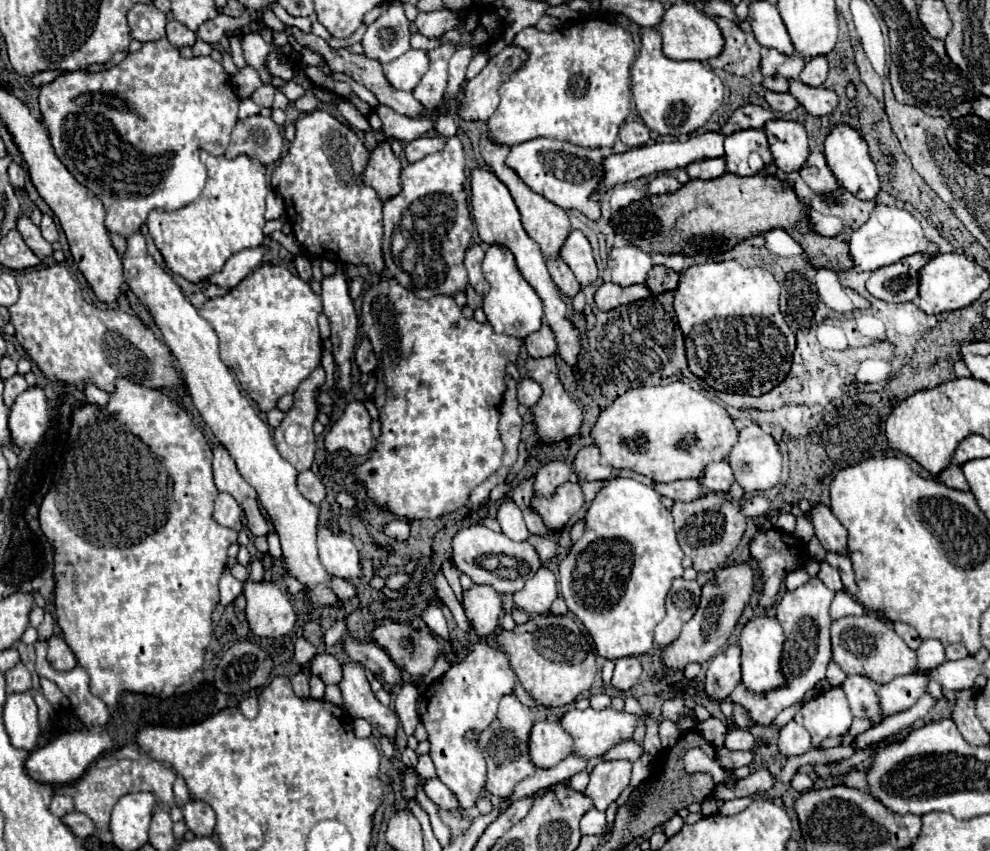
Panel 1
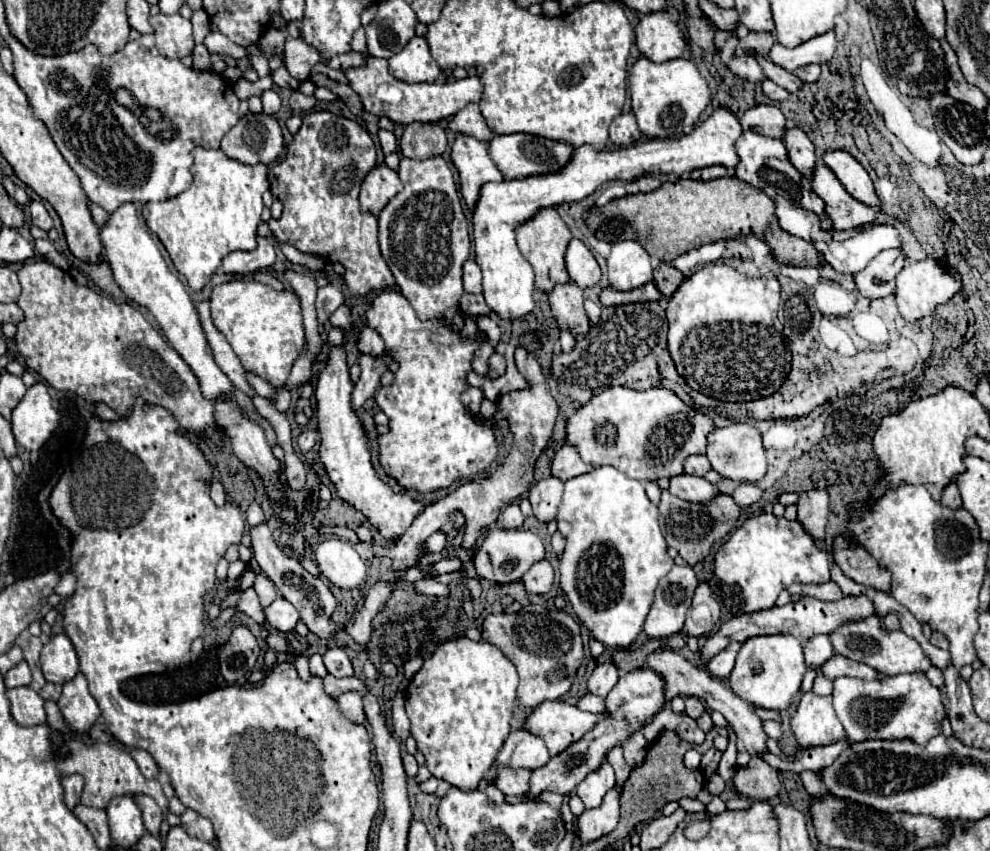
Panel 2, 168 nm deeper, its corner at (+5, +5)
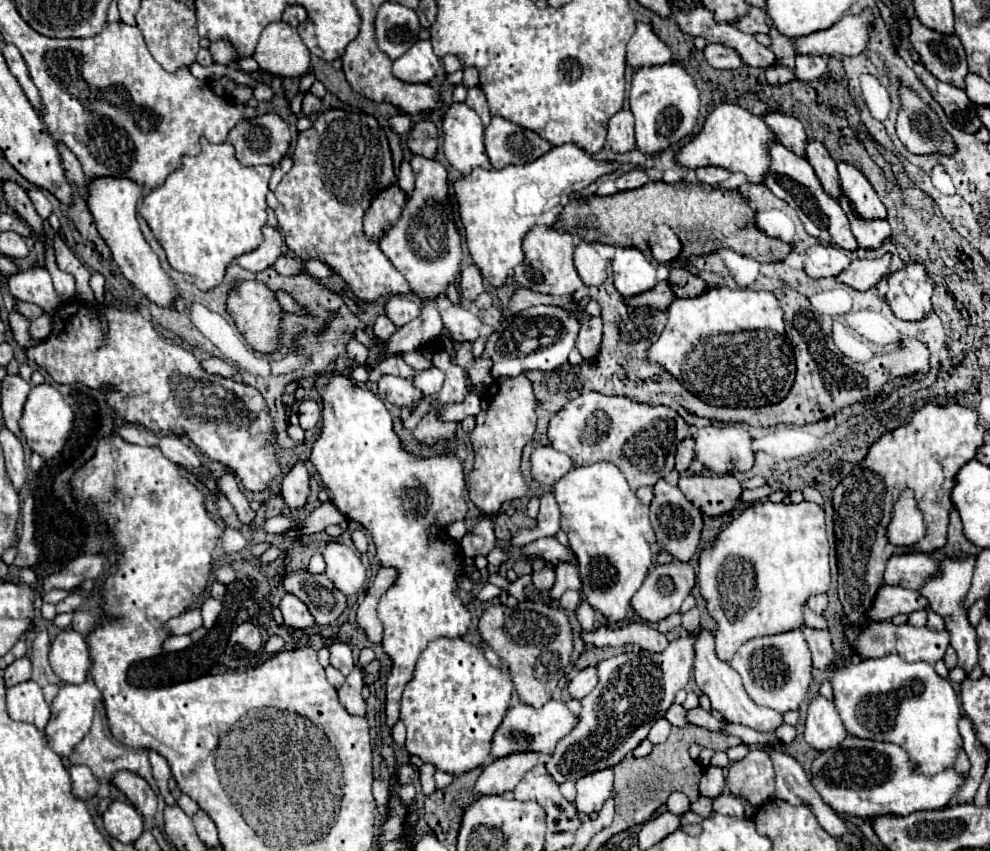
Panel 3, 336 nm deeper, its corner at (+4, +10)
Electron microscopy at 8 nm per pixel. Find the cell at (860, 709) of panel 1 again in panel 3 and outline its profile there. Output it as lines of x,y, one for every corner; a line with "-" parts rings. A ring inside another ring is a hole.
886,655
880,659
860,659
858,663
850,663
844,669
834,671
832,687
836,709
850,735
900,745
908,753
910,761
916,765
916,773
920,771
924,775
936,775
948,767
954,767
956,755
962,749
962,737
958,731
962,711
958,695
952,689
950,681
940,677
930,663
906,663
898,655

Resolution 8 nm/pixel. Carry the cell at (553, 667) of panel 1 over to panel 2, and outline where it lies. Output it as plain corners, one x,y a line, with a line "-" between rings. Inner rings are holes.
529,604
525,608
521,608
515,614
489,614
483,620
481,626
481,636
495,644
497,648
501,648
501,652
515,664
517,674
519,674
519,686
517,686
517,700
521,706
525,708
535,708
545,700
557,700
561,696
565,696
571,690
571,684
575,680
575,674
579,670
579,666
583,664
583,644
579,638
579,624
563,610
557,608
545,608
539,604

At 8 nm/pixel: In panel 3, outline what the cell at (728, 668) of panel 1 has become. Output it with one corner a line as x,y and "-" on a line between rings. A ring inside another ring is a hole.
802,501
798,505
790,503
790,505
784,505
784,503
754,503
750,505
748,509
744,509
738,517
732,519
732,523
728,523
720,535
716,537
716,541
712,543
710,549
704,549
700,553
700,559
698,559
698,585
700,585
700,593
706,601
706,609
710,613
710,617
718,623
718,631
716,631
716,653
720,659
724,661
730,661
732,655
736,653
736,649
746,643
748,639
752,637
762,637
762,635
776,635
776,633
784,633
784,631
792,631
792,629
798,629
804,625
804,605
806,601
812,597
812,595
820,595
820,593
826,593
828,591
828,585
830,585
830,565
828,565
828,539
826,539
826,527
824,527
824,509
816,503
810,503
810,501
-
752,567
754,567
754,573
756,573
756,601
752,601

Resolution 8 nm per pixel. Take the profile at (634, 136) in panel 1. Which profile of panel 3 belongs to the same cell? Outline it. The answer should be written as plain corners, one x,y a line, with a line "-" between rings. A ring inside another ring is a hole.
628,109
618,111
608,121
606,143
614,153
626,153
634,149
634,115

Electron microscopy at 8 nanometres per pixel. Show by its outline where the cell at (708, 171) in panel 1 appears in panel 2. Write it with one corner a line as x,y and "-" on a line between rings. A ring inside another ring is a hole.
705,166
705,168
693,170
691,178
695,178
695,180
713,180
713,178
721,178
721,176
727,176
727,174
729,174
729,170
725,166

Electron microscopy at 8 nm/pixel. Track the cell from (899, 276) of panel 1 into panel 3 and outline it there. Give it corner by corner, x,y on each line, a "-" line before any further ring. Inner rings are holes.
890,253
884,255
882,259
864,259
864,261
852,261
844,273
840,273
836,279
852,289
866,291
876,287
880,281
884,281
884,275
890,267

